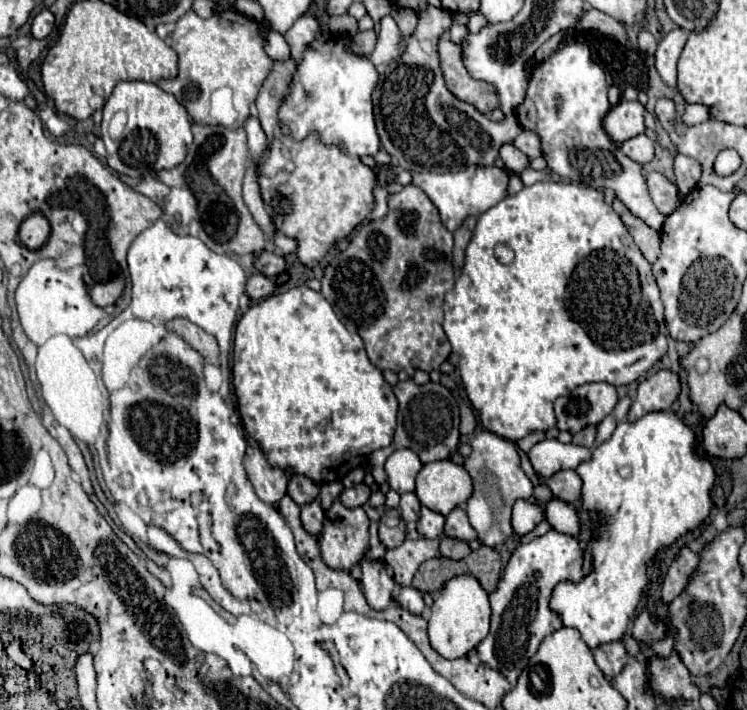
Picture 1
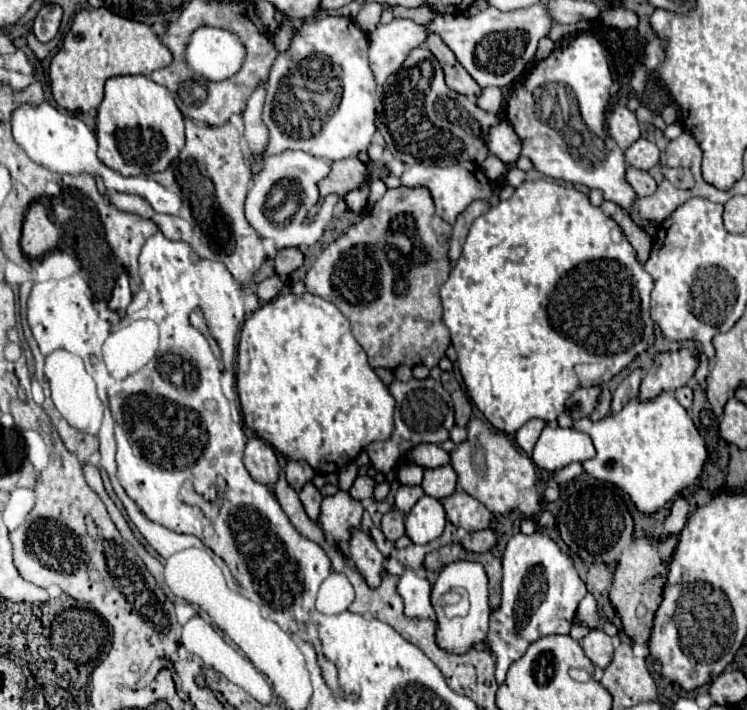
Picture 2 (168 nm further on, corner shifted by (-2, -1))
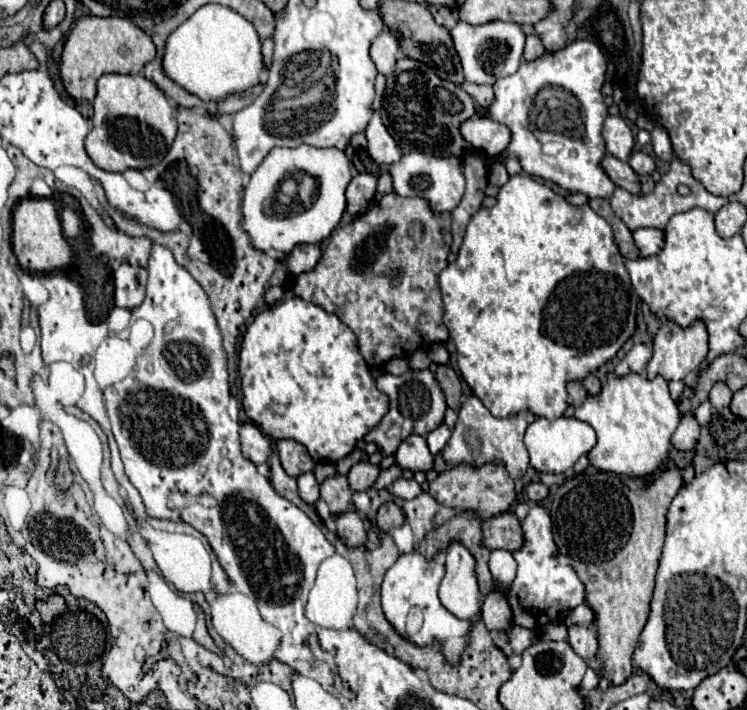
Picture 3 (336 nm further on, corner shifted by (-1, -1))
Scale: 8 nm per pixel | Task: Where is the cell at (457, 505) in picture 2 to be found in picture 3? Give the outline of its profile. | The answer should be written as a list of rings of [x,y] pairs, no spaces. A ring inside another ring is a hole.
[[[460,463],[444,473],[438,473],[438,477],[430,483],[430,495],[440,505],[452,509],[480,509],[480,513],[484,513],[484,519],[508,511],[516,499],[514,479],[508,475],[502,463],[484,463],[480,467],[470,463]]]

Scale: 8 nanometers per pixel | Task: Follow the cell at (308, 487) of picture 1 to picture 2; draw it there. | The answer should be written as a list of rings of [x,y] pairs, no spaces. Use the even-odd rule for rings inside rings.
[[[289,461],[285,467],[285,475],[287,475],[289,485],[295,491],[301,491],[303,485],[315,477],[315,471],[309,465],[305,465],[305,461]]]

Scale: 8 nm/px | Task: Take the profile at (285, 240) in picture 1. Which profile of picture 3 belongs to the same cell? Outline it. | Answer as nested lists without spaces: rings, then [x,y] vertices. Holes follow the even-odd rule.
[[[300,145],[294,149],[274,147],[252,173],[250,183],[244,189],[240,215],[242,229],[248,233],[250,243],[258,251],[284,251],[290,253],[296,245],[302,243],[320,243],[330,237],[334,227],[340,223],[346,207],[344,191],[352,179],[352,163],[344,151],[330,147],[320,149],[312,145]],[[290,173],[308,173],[312,175],[316,187],[310,197],[300,197],[298,201],[276,201],[280,183]]]

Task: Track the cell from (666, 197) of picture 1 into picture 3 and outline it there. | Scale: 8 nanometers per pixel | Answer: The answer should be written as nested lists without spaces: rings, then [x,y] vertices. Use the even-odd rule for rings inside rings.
[[[604,155],[600,165],[602,165],[602,169],[606,171],[606,175],[612,179],[612,183],[616,187],[622,187],[622,189],[630,191],[632,195],[640,193],[638,175],[632,171],[632,167],[626,161],[620,161],[620,159],[612,157],[612,155]]]

